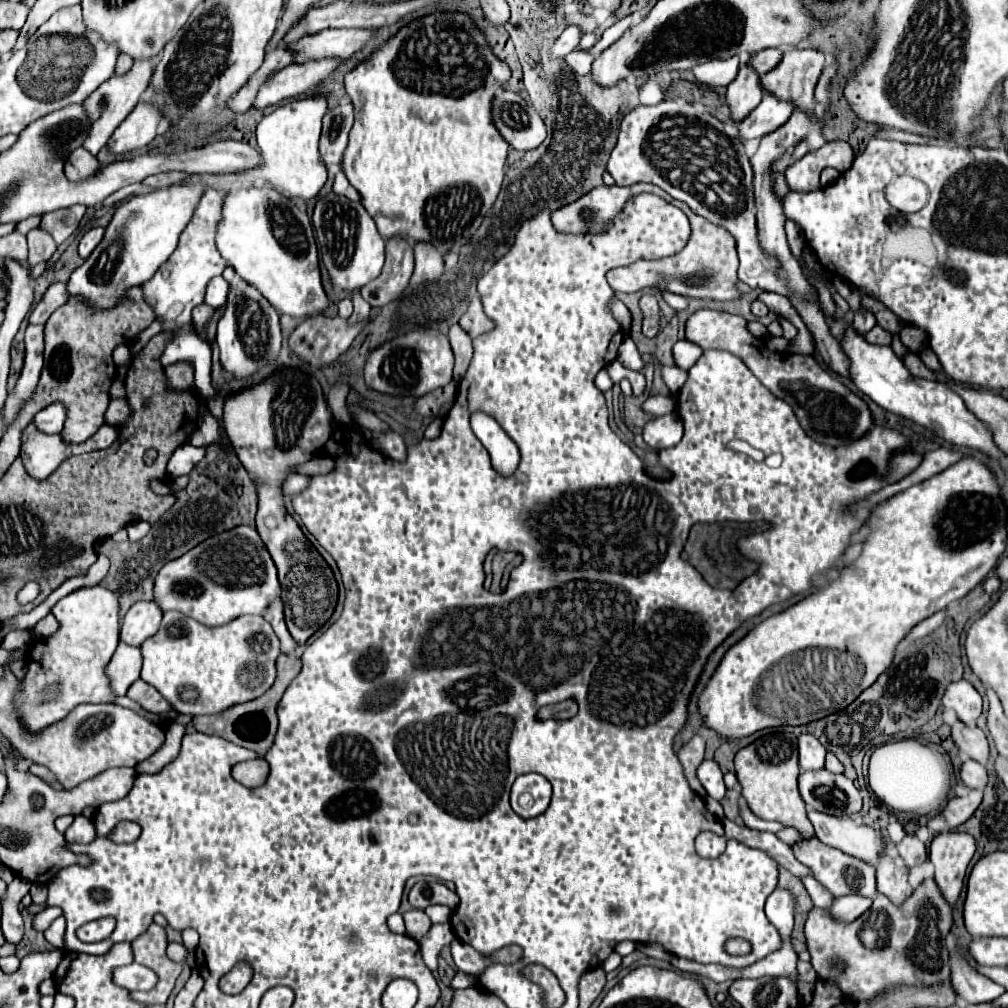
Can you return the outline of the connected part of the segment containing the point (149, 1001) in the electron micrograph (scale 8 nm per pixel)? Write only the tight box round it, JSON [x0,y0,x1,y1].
[130,924,196,1006]

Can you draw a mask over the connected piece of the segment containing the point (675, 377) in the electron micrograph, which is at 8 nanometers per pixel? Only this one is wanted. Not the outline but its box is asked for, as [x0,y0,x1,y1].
[660,366,688,394]

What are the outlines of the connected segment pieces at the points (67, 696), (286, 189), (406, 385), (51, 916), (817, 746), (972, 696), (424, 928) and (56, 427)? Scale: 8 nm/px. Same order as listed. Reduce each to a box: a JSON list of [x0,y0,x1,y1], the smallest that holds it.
[[14,586,120,734],[254,94,328,200],[364,330,454,396],[32,908,62,932],[798,734,826,770],[942,680,982,726],[402,910,432,940],[32,402,66,434]]

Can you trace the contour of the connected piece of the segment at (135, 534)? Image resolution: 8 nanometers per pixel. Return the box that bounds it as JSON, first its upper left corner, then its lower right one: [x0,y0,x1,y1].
[126,522,150,540]

